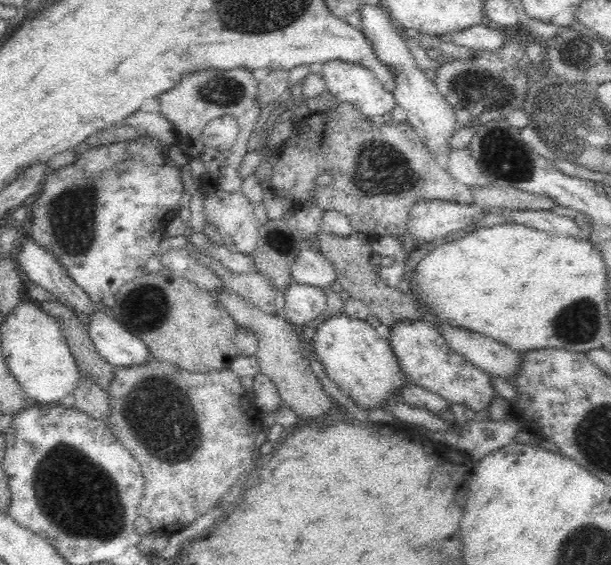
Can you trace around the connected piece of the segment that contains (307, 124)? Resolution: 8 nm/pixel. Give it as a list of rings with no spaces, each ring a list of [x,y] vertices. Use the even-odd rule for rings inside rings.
[[[339,102],[339,106],[337,106],[336,110],[332,109],[322,113],[312,113],[308,117],[304,117],[302,120],[299,120],[297,122],[297,125],[291,131],[291,136],[289,136],[289,138],[284,142],[284,145],[281,146],[281,149],[279,149],[274,156],[275,158],[277,158],[277,162],[272,168],[272,177],[270,179],[274,186],[274,192],[279,197],[282,196],[283,192],[287,192],[287,194],[290,194],[294,198],[296,206],[301,204],[301,202],[308,200],[312,196],[312,200],[314,200],[314,202],[316,202],[316,205],[319,206],[319,209],[323,209],[324,212],[327,210],[335,210],[339,213],[342,213],[344,216],[347,216],[347,218],[349,218],[350,224],[352,225],[352,228],[357,233],[369,235],[374,238],[396,237],[405,240],[407,239],[406,222],[408,221],[409,212],[411,211],[413,204],[415,204],[417,200],[421,200],[421,198],[423,200],[451,200],[463,204],[472,205],[477,209],[482,209],[482,211],[493,208],[551,211],[554,207],[559,206],[559,204],[556,204],[556,202],[552,198],[549,198],[545,194],[533,194],[515,188],[509,184],[490,182],[490,184],[485,185],[483,188],[471,188],[471,186],[461,184],[455,181],[455,179],[453,179],[453,177],[451,177],[451,175],[449,175],[449,173],[445,169],[439,167],[439,165],[435,163],[433,154],[426,148],[424,142],[415,132],[415,129],[411,125],[408,125],[407,122],[396,122],[395,120],[383,122],[379,120],[379,122],[375,125],[370,124],[367,120],[365,120],[365,117],[366,116],[361,114],[361,112],[353,107],[351,103]],[[323,172],[330,172],[332,174],[332,180],[334,181],[331,181],[330,185],[325,185],[324,187],[323,185],[319,185],[317,187],[317,185],[315,185],[315,181],[313,180],[316,180],[317,176],[319,176],[319,174],[323,174]]]

